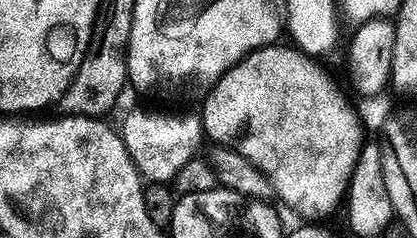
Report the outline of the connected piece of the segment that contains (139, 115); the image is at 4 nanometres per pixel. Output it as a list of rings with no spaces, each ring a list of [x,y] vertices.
[[[137,108],[126,116],[119,133],[138,173],[148,181],[163,183],[176,179],[179,169],[196,157],[200,151],[199,144],[205,138],[204,126],[198,113],[177,116],[143,108]]]

